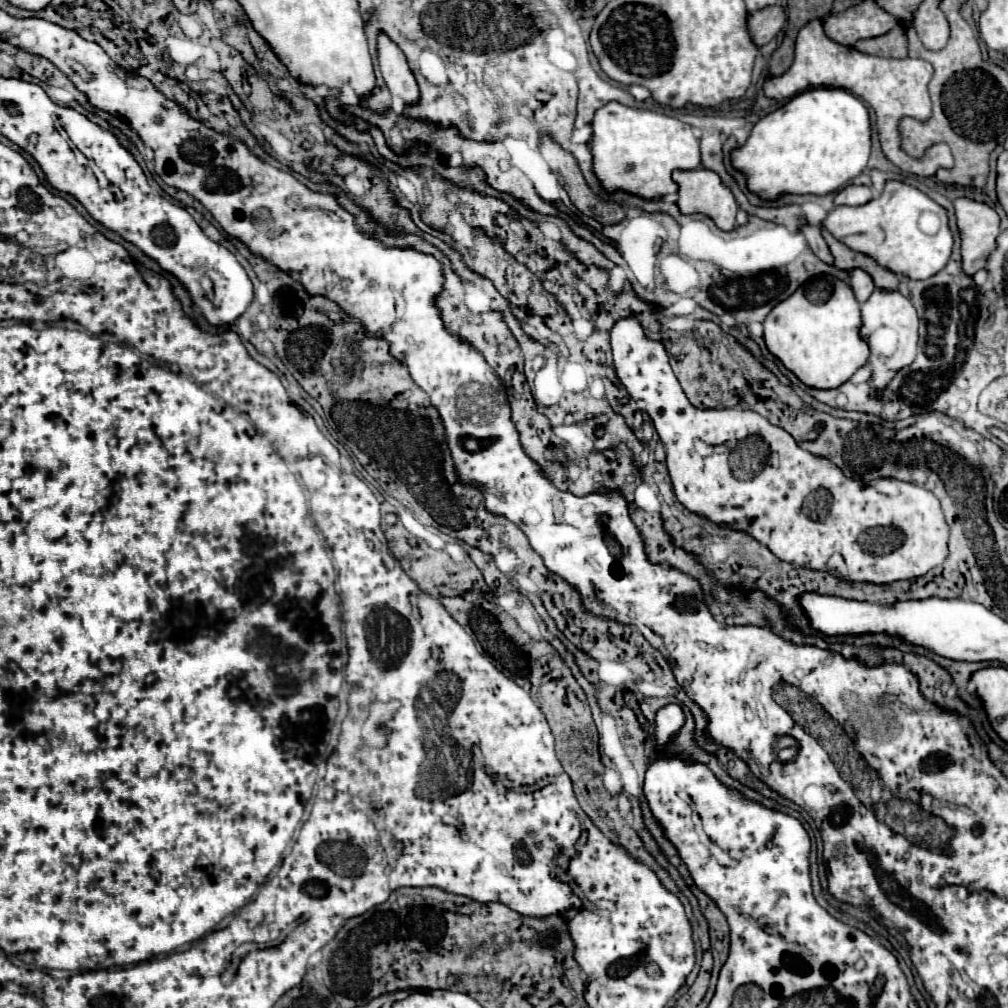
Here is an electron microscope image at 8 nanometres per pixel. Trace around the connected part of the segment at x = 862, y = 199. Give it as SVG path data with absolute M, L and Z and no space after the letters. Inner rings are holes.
M848 185L842 191L836 193L834 205L864 205L874 197L870 187L858 187L858 185Z

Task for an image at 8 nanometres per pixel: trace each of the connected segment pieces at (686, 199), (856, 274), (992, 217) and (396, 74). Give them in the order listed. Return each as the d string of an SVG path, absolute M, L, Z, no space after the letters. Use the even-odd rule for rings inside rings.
M698 167L692 171L674 171L672 179L680 185L678 189L678 207L682 213L704 213L708 217L714 219L714 223L722 229L722 231L732 231L736 227L736 213L738 213L738 203L734 193L730 191L728 185L722 183L722 179L718 177L718 173L706 169L706 167Z
M862 269L850 271L850 285L852 285L852 289L854 289L854 293L856 293L856 299L858 299L860 303L864 303L864 301L870 297L872 289L874 289L872 277L870 277L866 271L862 271Z
M968 197L956 199L954 207L962 233L964 271L974 275L986 267L986 259L990 257L990 251L994 251L994 243L1002 233L1000 215L994 207Z
M384 31L378 33L378 65L392 95L402 97L404 103L418 101L418 83L408 67L408 61L402 49Z

